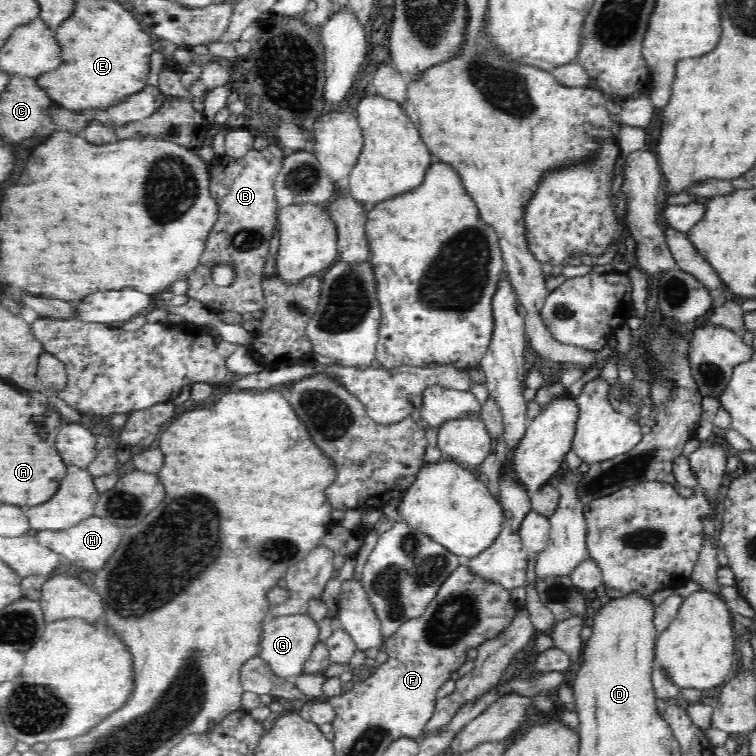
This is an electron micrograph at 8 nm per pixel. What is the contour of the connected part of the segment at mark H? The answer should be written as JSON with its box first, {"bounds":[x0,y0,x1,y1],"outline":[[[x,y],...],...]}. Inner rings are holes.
{"bounds":[38,515,122,570],"outline":[[[90,515],[77,522],[74,526],[60,530],[44,530],[38,533],[40,544],[47,546],[50,550],[57,552],[63,560],[72,560],[82,564],[86,570],[98,570],[102,562],[114,552],[121,539],[122,528],[116,526],[106,518]]]}

